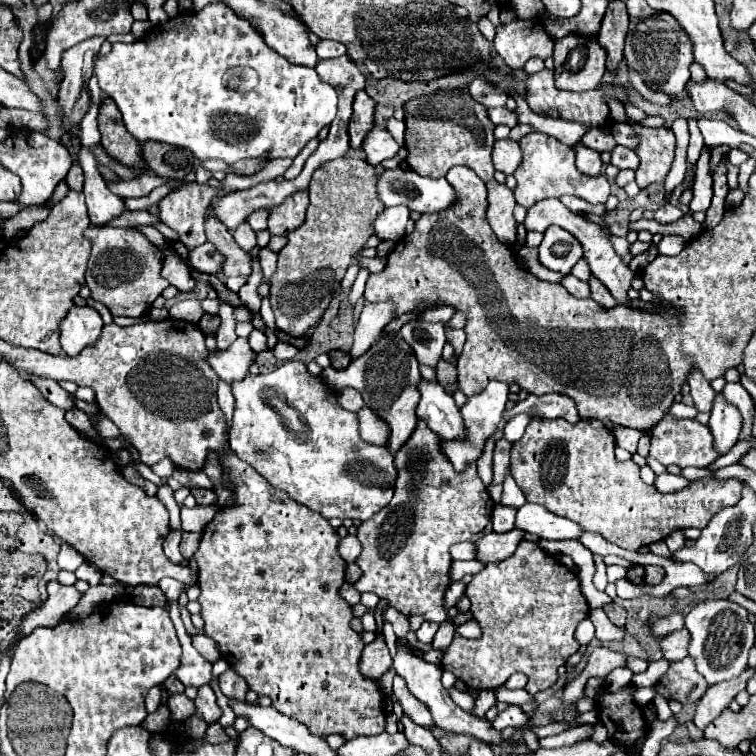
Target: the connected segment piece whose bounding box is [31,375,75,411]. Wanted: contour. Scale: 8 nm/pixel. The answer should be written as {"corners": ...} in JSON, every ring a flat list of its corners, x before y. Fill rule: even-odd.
{"corners":[[33,375,33,377,31,377,31,383,33,383,37,389,41,389,41,393,45,395,45,399,51,401,53,405,57,405,57,407,61,407,61,409,65,409,65,411,75,407,73,401,71,401,71,395,69,395,65,389,61,389,57,381,45,379,45,377,35,377,35,375]]}

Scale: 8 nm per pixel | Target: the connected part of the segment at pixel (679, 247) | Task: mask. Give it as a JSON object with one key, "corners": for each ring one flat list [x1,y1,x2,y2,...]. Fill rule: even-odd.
{"corners":[[676,235,663,236,657,245,659,254,667,256,678,255,686,246,687,241]]}

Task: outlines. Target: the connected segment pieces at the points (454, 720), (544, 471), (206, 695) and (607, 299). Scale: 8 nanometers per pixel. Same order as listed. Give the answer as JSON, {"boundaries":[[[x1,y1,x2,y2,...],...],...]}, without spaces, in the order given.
{"boundaries":[[[399,639,399,641,397,641,397,655,395,655,395,659,393,659,393,665,395,665,395,669,397,669,397,675,401,675,401,677,405,679,409,691,411,691,421,703,427,705,427,709,429,709,431,715,433,715,433,723,435,723,439,729,449,731,449,733,469,733,469,735,473,735,473,737,477,737,477,739,481,739,481,741,485,741,485,743,505,745,505,751,511,751,511,749,513,749,513,745,509,745,507,741,501,741,501,739,499,739,499,731,495,731,487,721,475,719,471,713,463,711,461,707,457,707,457,705,451,701,447,689,441,685,441,673,443,673,441,667,439,667,439,665,433,665,433,663,427,663,427,661,423,661,421,657,413,655,405,639]],[[533,419,527,425,525,435,513,443,511,449,511,475,519,489,525,493,529,503,539,503,551,513,559,517,567,517,581,525,585,531,595,531,605,537,609,543,615,543,623,549,637,551,643,545,651,545,655,541,667,539,673,531,683,531,689,527,705,529,711,517,731,505,737,505,741,499,743,483,737,479,697,479,691,481,685,489,677,493,659,493,653,485,647,485,639,477,639,467,633,461,617,461,615,459,615,439,609,429,605,429,599,421,579,421,575,425,565,419]],[[205,684,198,688,197,697,194,700,196,711,209,725,219,721,219,717,223,715,221,707,217,705,215,693,209,684]],[[591,275,589,285,591,285,591,299,595,299,599,305,603,305,603,307,613,307,613,305,617,305,617,303,613,301,613,295,609,293,609,289,605,289,605,285,603,285,597,277]]]}

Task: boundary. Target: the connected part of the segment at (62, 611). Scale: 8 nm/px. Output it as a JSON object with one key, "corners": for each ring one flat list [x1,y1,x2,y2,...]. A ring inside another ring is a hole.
{"corners":[[49,581,47,583,47,601,29,611,23,619,21,625,15,631,15,637,9,641,9,645,17,645,23,637,27,637,29,633,33,633,37,627,55,627,61,623,61,619,79,603,81,593,75,587,65,587,59,585,57,581]]}

